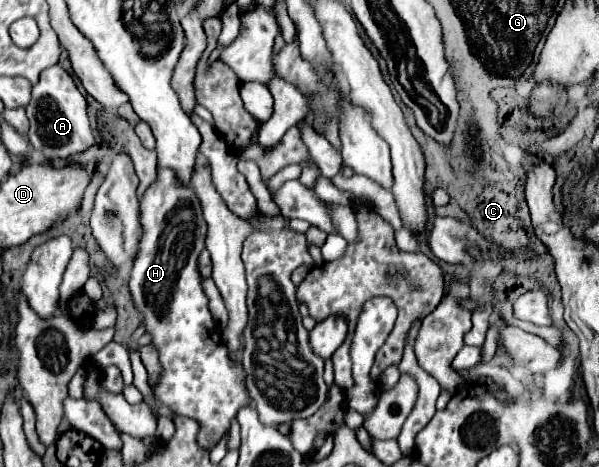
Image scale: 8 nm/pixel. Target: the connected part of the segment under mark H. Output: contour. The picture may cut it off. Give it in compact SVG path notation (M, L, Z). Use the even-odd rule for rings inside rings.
M157 171L151 191L141 199L141 239L129 291L159 355L161 375L153 385L155 399L175 415L195 419L199 423L197 445L211 451L229 431L237 411L251 403L251 397L245 387L243 365L239 359L235 363L229 357L201 289L197 255L203 249L207 223L203 223L199 199L189 187L175 187L173 181L171 171Z

